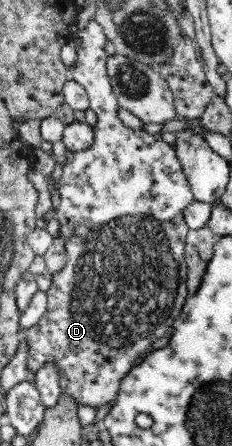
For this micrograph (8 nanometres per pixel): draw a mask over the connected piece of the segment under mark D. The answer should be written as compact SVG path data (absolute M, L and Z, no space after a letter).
M94 19L90 20L82 29L79 29L75 36L76 42L76 62L67 67L67 76L76 82L79 82L85 89L89 98L89 107L97 114L97 124L93 127L94 140L90 148L67 152L66 162L63 166L62 177L57 182L57 190L59 191L60 204L56 210L55 218L59 222L59 236L64 243L66 249L66 264L62 270L52 273L51 285L45 291L47 295L47 306L43 315L30 328L20 330L21 341L26 341L27 345L27 362L26 369L36 374L38 370L42 370L44 366L53 364L58 370L59 386L64 394L68 394L77 406L90 406L96 408L104 406L104 404L112 403L119 392L120 382L132 371L136 360L143 355L150 353L153 344L166 335L173 322L180 314L184 306L186 298L189 297L187 289L187 264L184 261L184 246L187 243L187 234L189 226L184 220L184 209L195 199L192 189L182 173L180 161L178 161L175 149L169 143L159 139L154 139L154 135L148 134L142 130L134 130L122 124L118 119L116 112L120 110L120 105L116 101L116 95L112 91L110 79L106 75L106 58L109 54L105 49L107 41L102 31L102 26Z

